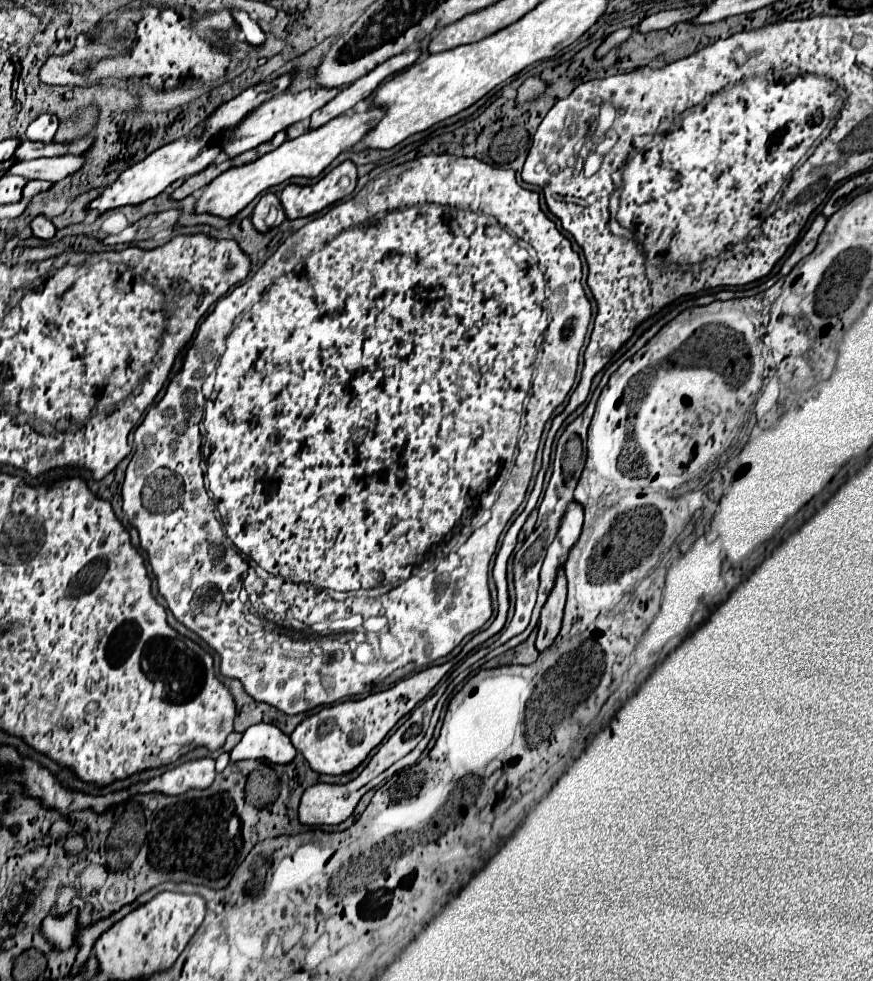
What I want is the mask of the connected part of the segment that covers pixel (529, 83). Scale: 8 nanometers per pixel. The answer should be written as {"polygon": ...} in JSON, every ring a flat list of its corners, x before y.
{"polygon":[[531,76,523,82,523,86,519,88,519,96,517,102,527,102,527,100,535,100,539,94,545,92,545,82,539,76]]}

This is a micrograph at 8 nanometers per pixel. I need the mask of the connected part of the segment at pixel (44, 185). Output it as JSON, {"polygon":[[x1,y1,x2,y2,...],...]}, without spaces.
{"polygon":[[31,180,31,182,25,186,25,190,23,190,23,198,25,198,25,200,31,200,35,194,45,192,45,190,49,190,51,186,53,186,53,182,45,182,45,180]]}

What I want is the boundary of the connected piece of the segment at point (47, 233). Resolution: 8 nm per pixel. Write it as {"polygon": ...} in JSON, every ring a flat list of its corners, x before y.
{"polygon":[[35,218,35,220,31,222,31,230,33,230,33,234,35,234,37,238,45,241,51,240,57,231,53,223,45,220,45,218]]}

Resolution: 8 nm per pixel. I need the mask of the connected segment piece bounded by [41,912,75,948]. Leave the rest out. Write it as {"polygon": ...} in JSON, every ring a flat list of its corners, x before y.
{"polygon":[[69,912,69,914,63,916,63,918,47,916,47,918,43,920,41,932,43,932,43,934,51,940,51,944,57,948,57,938,65,940,65,938,67,938,67,932,75,932,75,914]]}

